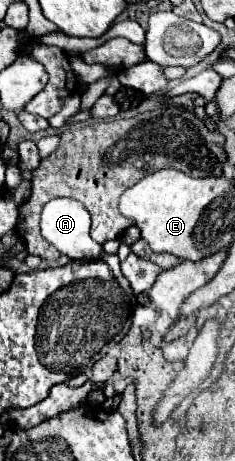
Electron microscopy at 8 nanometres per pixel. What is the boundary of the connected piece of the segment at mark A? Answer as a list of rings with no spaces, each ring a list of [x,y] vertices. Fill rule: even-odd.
[[[54,198],[42,210],[42,236],[70,260],[98,260],[102,246],[90,238],[90,214],[84,204],[70,198]]]

